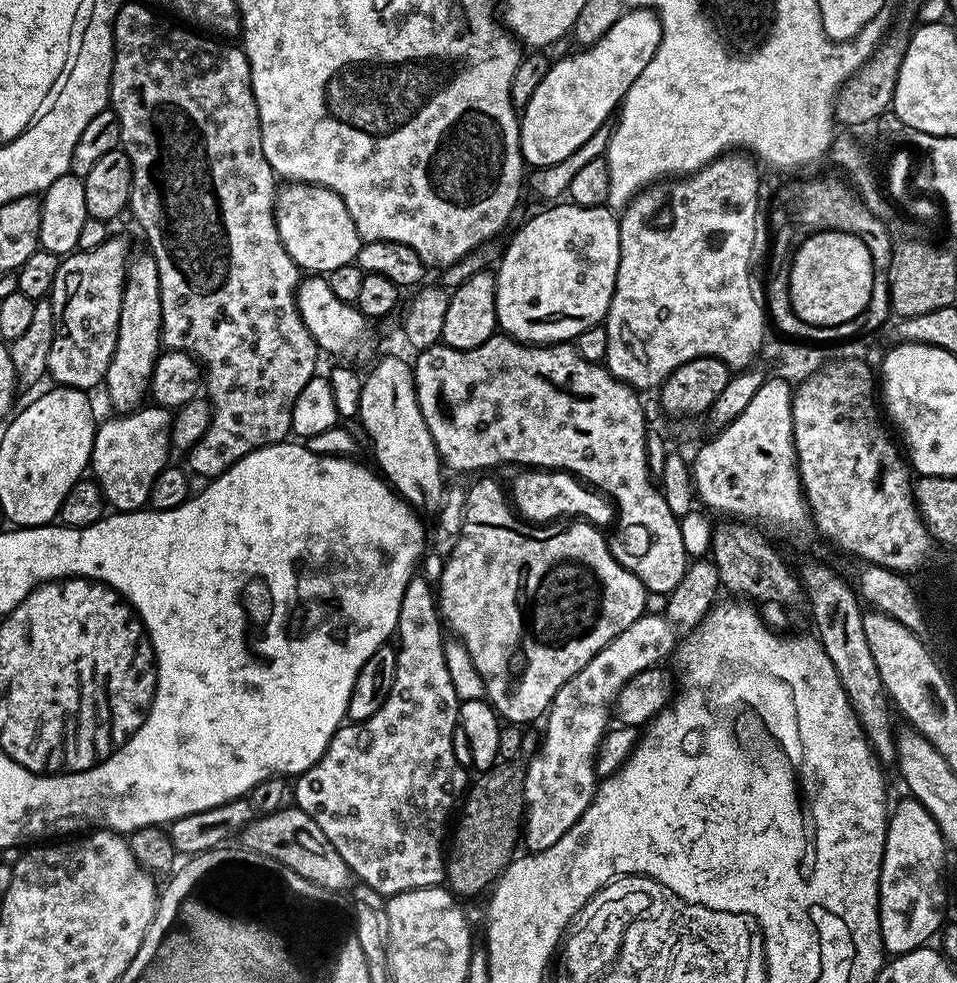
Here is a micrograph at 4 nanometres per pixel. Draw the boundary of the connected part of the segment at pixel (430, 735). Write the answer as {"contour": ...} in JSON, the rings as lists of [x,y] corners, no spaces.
{"contour":[[[423,575],[413,576],[412,581],[406,586],[406,594],[402,594],[402,606],[398,614],[395,635],[400,636],[398,651],[396,654],[396,673],[394,674],[394,686],[390,686],[390,694],[386,702],[370,718],[359,722],[345,723],[336,731],[328,749],[322,754],[322,758],[314,766],[310,766],[305,772],[301,772],[294,780],[294,804],[302,809],[318,824],[319,829],[326,838],[330,840],[334,850],[338,852],[349,867],[351,875],[361,884],[372,887],[383,898],[397,896],[410,890],[419,888],[438,888],[445,883],[445,863],[446,863],[446,838],[444,842],[444,831],[448,828],[448,819],[453,819],[466,789],[469,787],[470,778],[466,773],[465,765],[454,758],[454,730],[458,726],[458,713],[460,711],[460,701],[457,700],[453,683],[450,682],[449,671],[446,668],[446,654],[444,644],[446,641],[445,629],[442,627],[442,617],[438,607],[438,596],[433,585],[426,581]]]}

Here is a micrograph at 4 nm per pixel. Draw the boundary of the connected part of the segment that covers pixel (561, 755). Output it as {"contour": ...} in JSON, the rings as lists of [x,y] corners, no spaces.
{"contour":[[[711,559],[689,563],[682,582],[667,597],[664,616],[645,614],[626,626],[618,638],[598,650],[598,654],[594,654],[578,674],[571,676],[558,694],[554,694],[543,721],[539,748],[525,767],[522,844],[528,847],[525,849],[529,853],[554,846],[554,842],[578,822],[586,806],[590,806],[598,783],[596,748],[610,727],[608,716],[610,720],[616,695],[622,686],[639,672],[657,667],[667,656],[669,659],[681,639],[695,630],[712,611],[719,592],[722,592],[720,575]]]}

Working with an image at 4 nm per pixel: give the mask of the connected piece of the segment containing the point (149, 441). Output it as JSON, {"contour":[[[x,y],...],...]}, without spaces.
{"contour":[[[141,406],[123,414],[112,414],[109,420],[101,419],[97,423],[90,472],[105,501],[115,511],[139,512],[148,504],[154,478],[170,464],[171,429],[172,412],[159,406]]]}

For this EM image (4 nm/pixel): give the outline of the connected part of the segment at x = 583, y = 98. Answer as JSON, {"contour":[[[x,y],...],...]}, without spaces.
{"contour":[[[632,8],[622,13],[610,30],[592,45],[581,47],[573,56],[562,57],[557,64],[555,61],[549,67],[546,78],[542,78],[538,90],[534,90],[534,98],[530,98],[518,116],[520,152],[524,155],[525,165],[545,168],[562,162],[562,158],[570,158],[570,154],[574,154],[574,150],[578,150],[578,146],[582,146],[582,142],[594,134],[594,130],[605,127],[613,119],[630,86],[634,86],[634,78],[638,78],[638,74],[646,70],[650,58],[654,58],[661,38],[662,26],[655,12],[650,8]]]}

